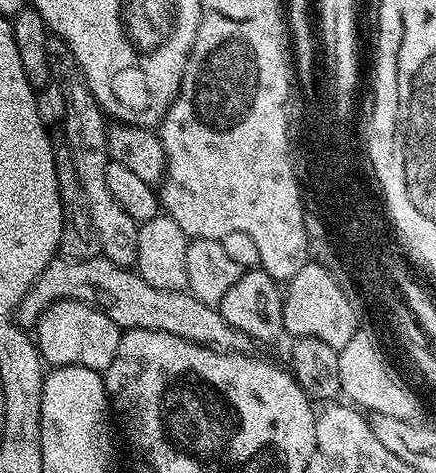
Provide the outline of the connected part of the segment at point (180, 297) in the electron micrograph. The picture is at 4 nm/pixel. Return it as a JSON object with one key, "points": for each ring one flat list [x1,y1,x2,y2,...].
{"points":[[61,256,53,258,44,272,40,272,37,282,22,297,16,311,17,325,22,328,37,327,40,316,48,307,69,298,103,310,123,331,172,332,172,336,209,346,211,350,227,352,246,352,252,346,252,339,232,328,217,308,196,300,186,290,152,288,152,284,148,284,148,280,141,278,133,269,112,264,112,260,101,256,88,260,72,260]]}

